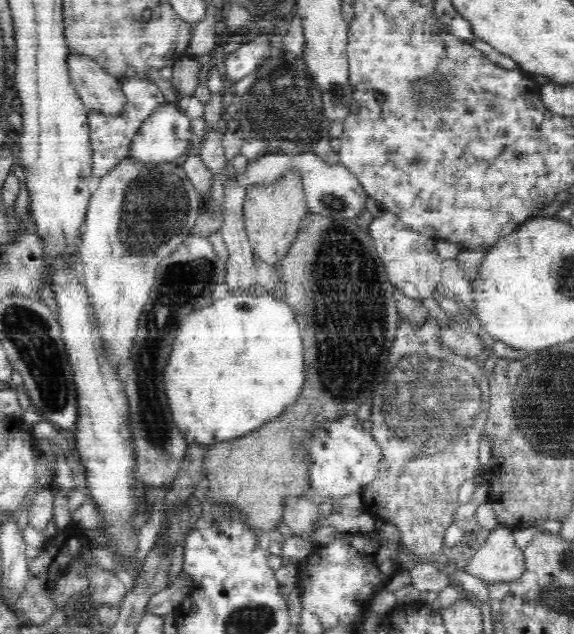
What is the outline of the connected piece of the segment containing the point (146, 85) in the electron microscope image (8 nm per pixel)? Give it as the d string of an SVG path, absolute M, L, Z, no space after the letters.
M123 78L118 79L122 91L129 101L125 112L117 116L104 115L99 111L89 111L89 137L91 139L91 148L93 150L93 175L95 178L104 176L117 161L123 160L128 156L132 140L135 134L139 132L140 125L147 120L153 109L156 108L165 98L159 87L148 80Z

